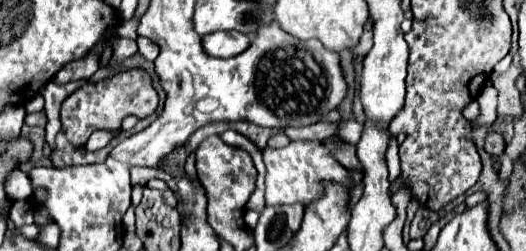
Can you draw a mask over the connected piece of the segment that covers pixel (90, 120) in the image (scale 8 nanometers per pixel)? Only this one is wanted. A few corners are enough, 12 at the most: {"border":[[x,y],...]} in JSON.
{"border":[[143,69],[117,73],[69,95],[67,139],[83,147],[127,115],[153,115],[159,97]]}

